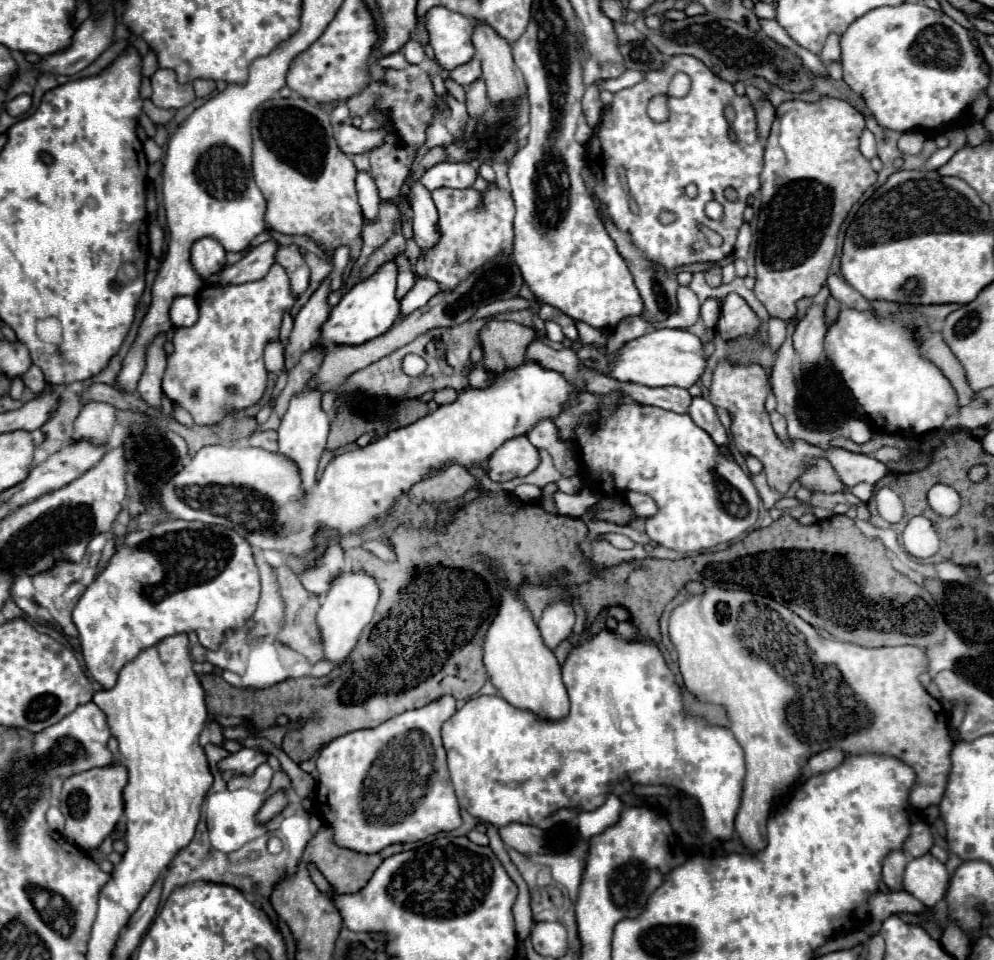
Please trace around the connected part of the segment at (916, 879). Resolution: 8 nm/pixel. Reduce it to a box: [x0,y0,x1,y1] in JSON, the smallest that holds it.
[904,854,950,908]

